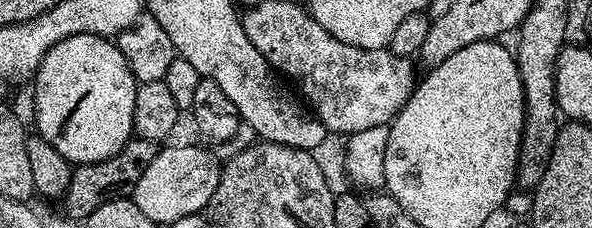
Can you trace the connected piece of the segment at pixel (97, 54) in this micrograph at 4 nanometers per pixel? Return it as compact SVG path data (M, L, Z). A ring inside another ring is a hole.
M94 33L64 37L47 51L31 84L33 113L37 116L36 132L51 147L55 147L59 155L69 161L71 166L94 165L97 161L107 159L128 145L134 136L133 116L139 82L127 59L123 59L119 47L110 38L100 37Z

